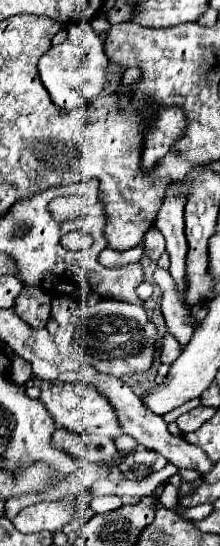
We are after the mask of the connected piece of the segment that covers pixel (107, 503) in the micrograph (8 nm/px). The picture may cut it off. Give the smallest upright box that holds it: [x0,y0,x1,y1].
[92,496,122,514]

